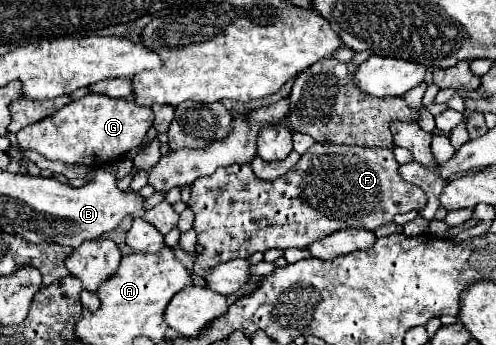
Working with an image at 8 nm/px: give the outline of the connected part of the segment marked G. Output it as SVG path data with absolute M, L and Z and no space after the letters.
M90 93L62 107L54 115L20 129L16 137L20 147L34 149L50 161L98 167L110 159L126 155L130 149L140 145L146 131L152 127L152 121L152 109L138 105L134 99L112 99Z

